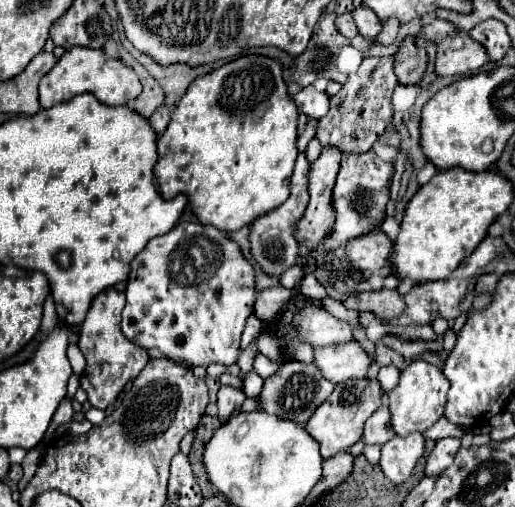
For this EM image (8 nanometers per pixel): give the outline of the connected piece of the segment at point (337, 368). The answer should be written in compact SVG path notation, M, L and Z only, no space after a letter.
M359 342L315 348L313 356L313 364L319 368L321 376L333 384L347 382L351 378L365 378L367 370L371 368L371 358Z

